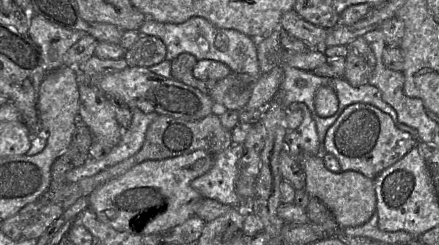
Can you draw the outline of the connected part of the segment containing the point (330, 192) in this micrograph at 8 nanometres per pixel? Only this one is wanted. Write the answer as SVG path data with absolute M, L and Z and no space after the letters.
M299 155L296 162L304 172L305 190L310 197L324 203L332 212L341 228L361 226L368 222L377 209L374 180L356 171L329 171L318 155Z

